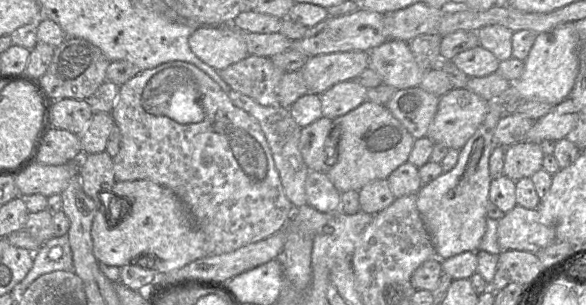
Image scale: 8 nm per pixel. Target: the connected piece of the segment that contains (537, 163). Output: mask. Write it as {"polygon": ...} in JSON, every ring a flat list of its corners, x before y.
{"polygon":[[521,141,505,147,503,175,518,181,542,169,545,154,538,142]]}

